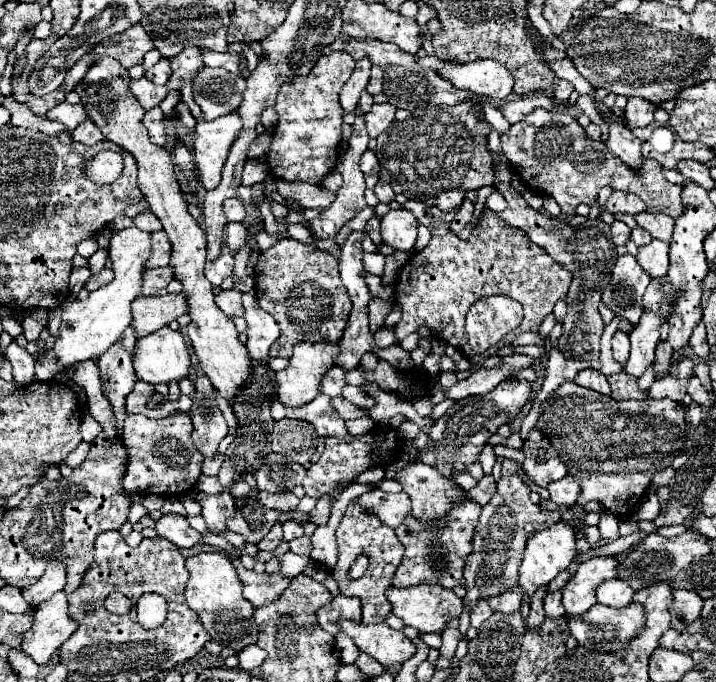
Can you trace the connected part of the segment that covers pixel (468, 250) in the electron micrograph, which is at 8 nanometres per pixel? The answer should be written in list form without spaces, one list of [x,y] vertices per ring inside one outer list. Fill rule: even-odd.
[[[483,208],[479,224],[475,226],[473,234],[467,240],[457,240],[457,236],[447,226],[435,226],[431,228],[429,244],[421,252],[411,254],[407,264],[399,270],[393,304],[401,310],[401,320],[393,328],[395,344],[401,344],[405,336],[415,334],[421,328],[429,328],[433,336],[437,336],[437,340],[441,340],[447,346],[453,346],[469,360],[469,344],[465,338],[465,314],[477,298],[483,298],[489,294],[501,294],[501,296],[509,296],[517,300],[523,306],[524,318],[521,325],[504,338],[503,345],[510,345],[518,335],[539,330],[543,318],[553,310],[555,302],[567,296],[569,284],[571,284],[571,274],[565,268],[557,266],[557,262],[553,262],[543,248],[529,242],[529,238],[521,230],[507,226],[507,222],[503,222],[497,216],[497,212]]]

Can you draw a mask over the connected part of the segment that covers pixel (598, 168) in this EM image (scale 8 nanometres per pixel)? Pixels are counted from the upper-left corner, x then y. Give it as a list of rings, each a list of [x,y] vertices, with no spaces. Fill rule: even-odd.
[[[533,110],[525,120],[513,124],[509,132],[501,136],[503,154],[513,164],[517,174],[527,182],[529,188],[541,190],[553,196],[563,214],[571,214],[577,204],[593,206],[601,188],[609,186],[621,192],[637,194],[651,214],[667,214],[679,218],[685,206],[681,200],[683,186],[671,184],[665,178],[665,168],[655,160],[643,160],[639,170],[627,168],[617,156],[609,154],[605,142],[593,140],[585,134],[585,129],[571,114],[553,112],[553,110]]]

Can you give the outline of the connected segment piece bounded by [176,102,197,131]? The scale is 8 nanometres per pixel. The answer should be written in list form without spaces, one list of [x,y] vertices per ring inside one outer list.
[[[179,102],[176,105],[176,109],[179,113],[180,116],[180,120],[182,121],[182,123],[189,128],[191,131],[195,130],[195,126],[197,124],[196,119],[192,116],[189,108],[187,107],[187,105],[184,102]]]

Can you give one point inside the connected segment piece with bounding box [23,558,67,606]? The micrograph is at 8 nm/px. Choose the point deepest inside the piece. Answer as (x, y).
(55, 577)

